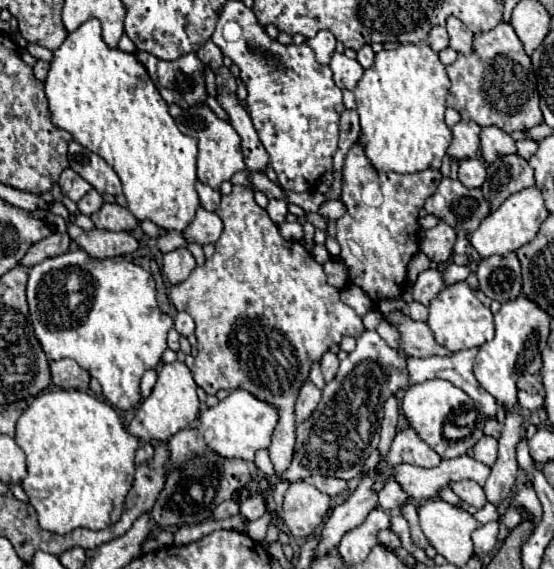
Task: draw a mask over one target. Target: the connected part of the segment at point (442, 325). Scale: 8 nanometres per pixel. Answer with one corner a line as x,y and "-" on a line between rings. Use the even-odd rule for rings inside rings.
460,281
460,283
454,283
452,287
442,289
438,293
438,297
432,299
428,325
434,331
436,341
452,353
472,349
472,347
480,347
494,337
492,311
482,305
482,301
472,293
472,289
468,287
466,281

